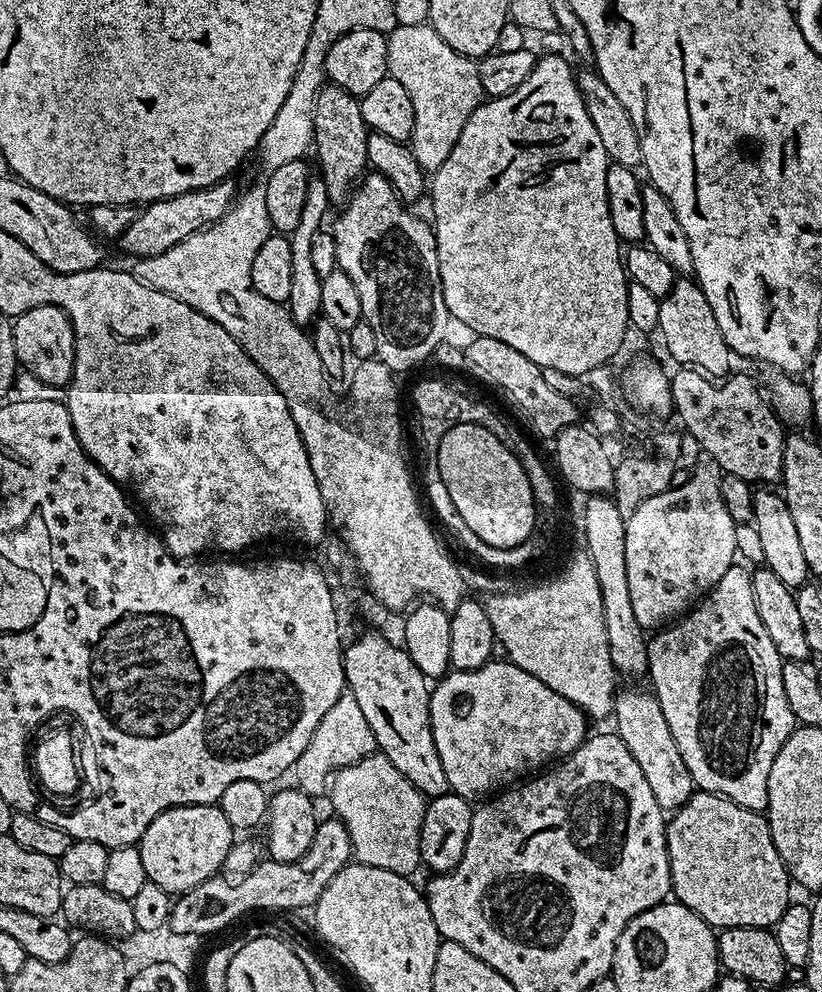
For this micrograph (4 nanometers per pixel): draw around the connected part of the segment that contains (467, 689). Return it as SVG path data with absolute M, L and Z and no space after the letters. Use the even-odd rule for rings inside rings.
M494 661L478 670L449 671L430 695L434 746L442 758L446 782L451 791L469 802L499 793L557 758L570 756L590 732L589 717L578 705L511 662Z

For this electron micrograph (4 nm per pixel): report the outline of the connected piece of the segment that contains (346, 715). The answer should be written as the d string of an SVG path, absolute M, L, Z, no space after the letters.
M345 690L338 698L338 702L334 702L334 706L330 706L330 711L322 717L322 722L318 722L318 730L314 730L310 746L306 746L306 750L297 758L294 769L295 787L305 792L307 796L319 798L323 792L325 795L326 785L333 774L373 755L376 751L374 730L370 730L370 722L366 722L366 718L362 715L358 698L354 698L352 692Z

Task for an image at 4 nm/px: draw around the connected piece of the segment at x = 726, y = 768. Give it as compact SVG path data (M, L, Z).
M733 566L726 570L691 611L661 627L657 636L649 639L647 679L652 680L651 691L662 706L662 714L666 714L666 726L670 726L674 742L678 742L678 754L682 754L682 762L690 770L693 785L701 792L724 796L738 806L763 813L768 807L770 766L774 766L778 750L798 725L782 687L785 661L774 650L762 618L758 618L752 578L749 569L744 568Z

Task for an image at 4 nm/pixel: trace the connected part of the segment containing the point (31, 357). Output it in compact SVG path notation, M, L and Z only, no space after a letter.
M34 304L23 309L20 317L12 320L12 333L14 334L14 354L17 365L24 368L40 384L49 384L52 388L67 389L72 382L72 371L74 370L74 330L70 318L58 306L53 304Z

